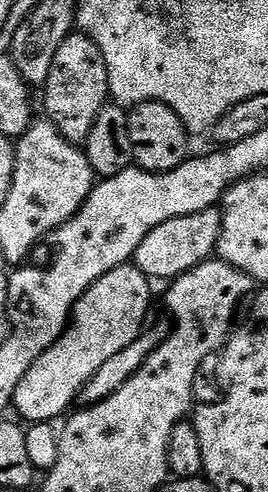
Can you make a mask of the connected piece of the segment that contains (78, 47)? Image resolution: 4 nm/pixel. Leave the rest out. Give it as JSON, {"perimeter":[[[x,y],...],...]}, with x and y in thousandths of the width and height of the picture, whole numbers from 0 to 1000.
{"perimeter":[[[272,65],[231,81],[216,106],[201,106],[201,130],[187,130],[187,154],[157,177],[164,224],[175,246],[216,260],[216,268],[254,289],[310,293],[328,287],[336,260],[366,244],[392,215],[407,213],[410,163],[396,146],[396,122],[366,106],[366,89],[336,73]]]}

